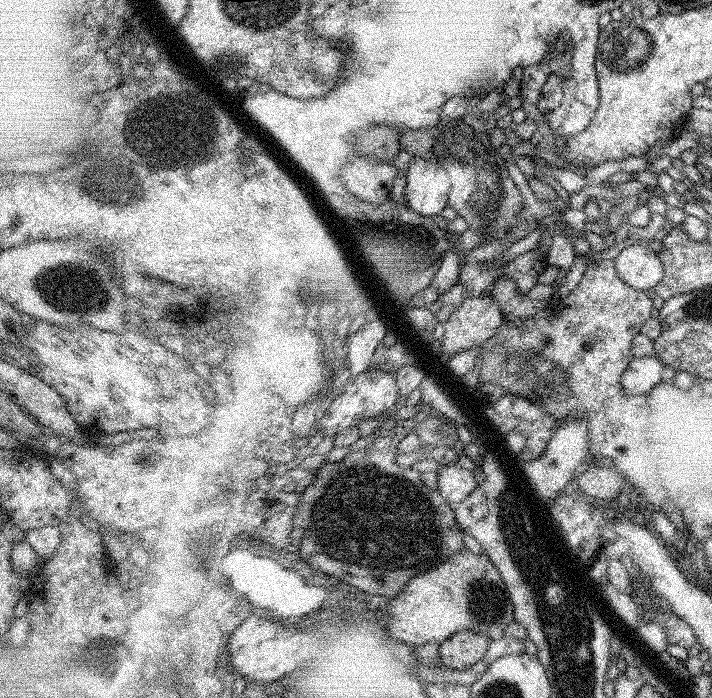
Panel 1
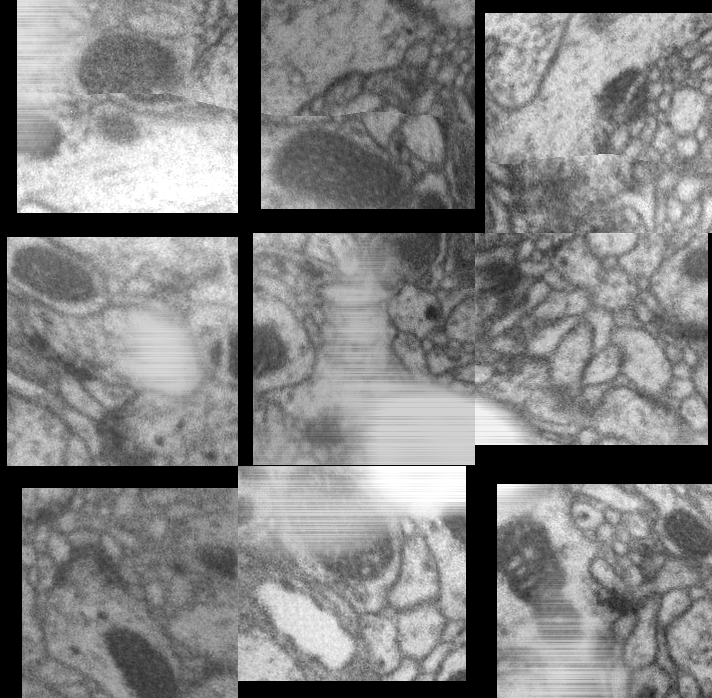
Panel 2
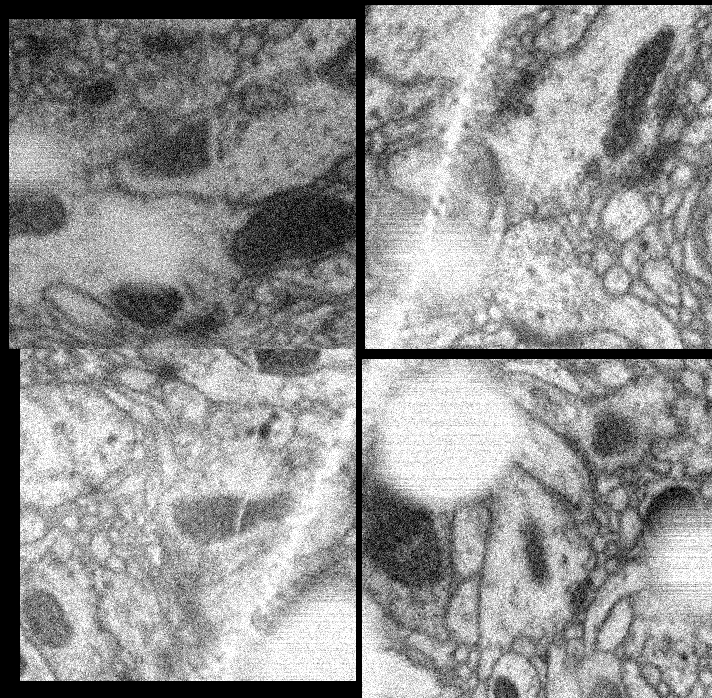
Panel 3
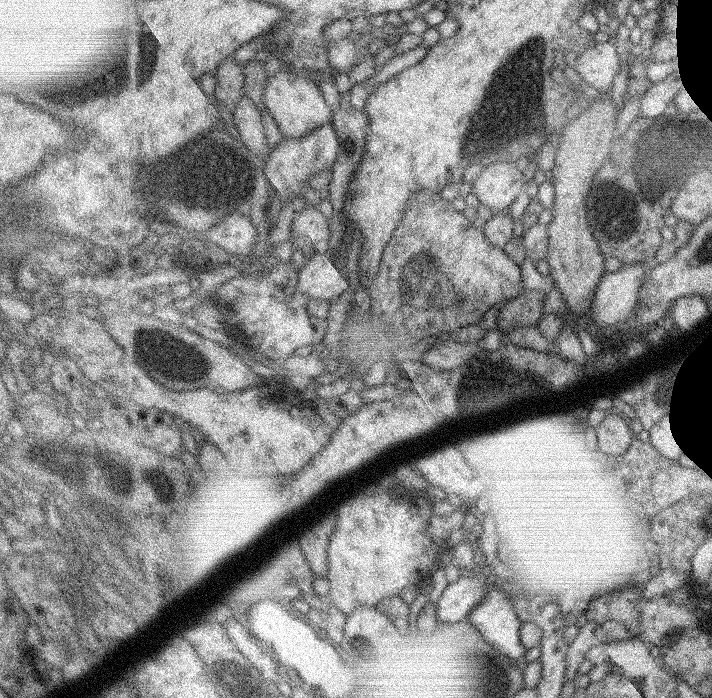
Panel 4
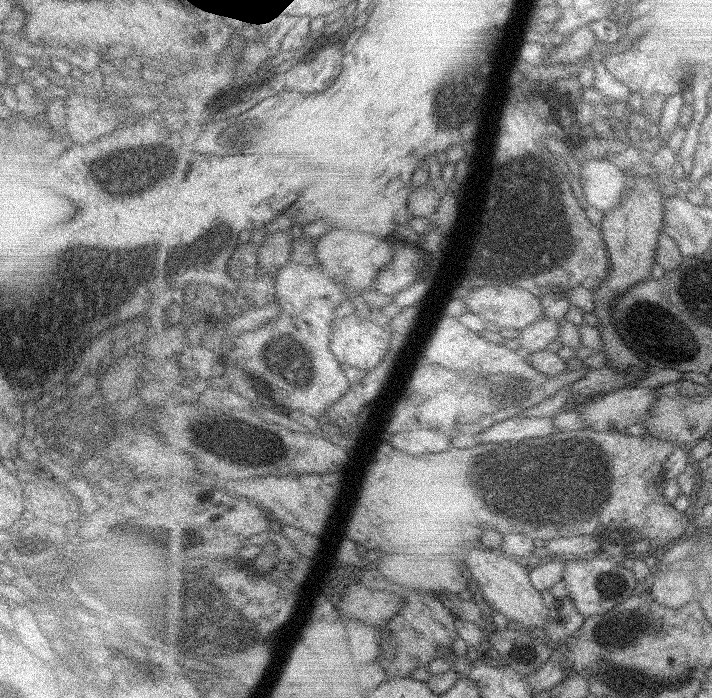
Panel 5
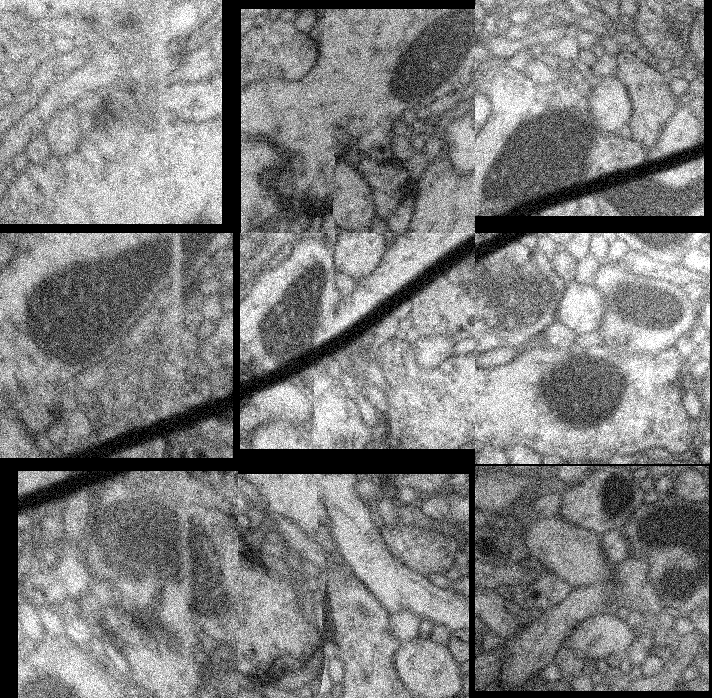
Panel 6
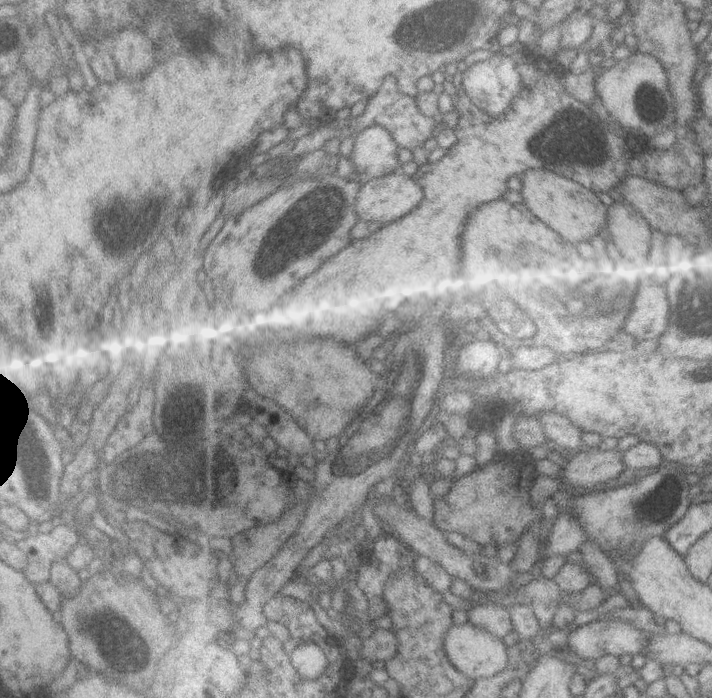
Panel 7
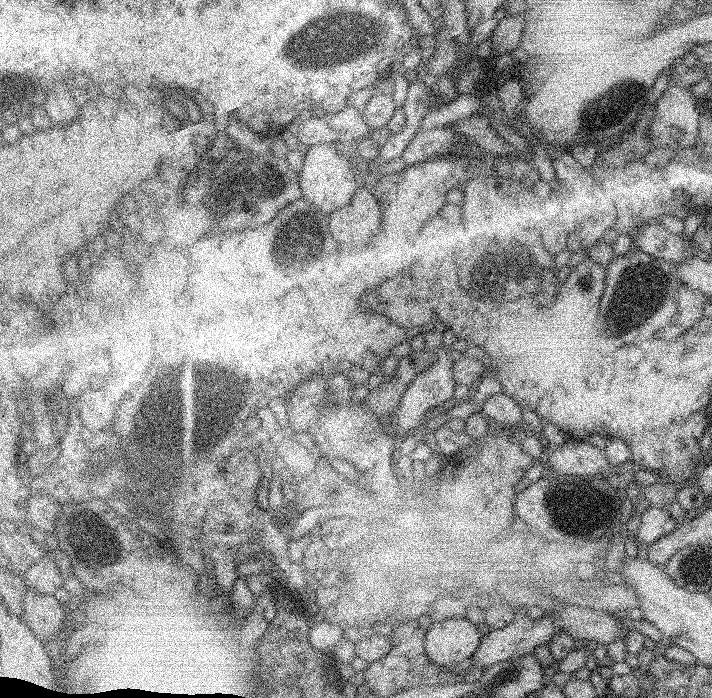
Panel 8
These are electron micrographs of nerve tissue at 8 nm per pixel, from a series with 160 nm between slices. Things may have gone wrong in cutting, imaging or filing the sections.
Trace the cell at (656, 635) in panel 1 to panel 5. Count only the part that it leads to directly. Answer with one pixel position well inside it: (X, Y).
(467, 695)

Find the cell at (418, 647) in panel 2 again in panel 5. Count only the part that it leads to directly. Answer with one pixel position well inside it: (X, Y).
(375, 606)

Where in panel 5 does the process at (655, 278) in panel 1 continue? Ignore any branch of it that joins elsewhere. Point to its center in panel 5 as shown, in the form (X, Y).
(508, 308)

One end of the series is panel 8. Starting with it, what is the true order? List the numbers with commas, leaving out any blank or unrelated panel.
8, 7, 6, 5, 4, 3, 2, 1

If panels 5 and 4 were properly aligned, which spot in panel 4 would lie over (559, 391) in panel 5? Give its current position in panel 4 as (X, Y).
(520, 284)

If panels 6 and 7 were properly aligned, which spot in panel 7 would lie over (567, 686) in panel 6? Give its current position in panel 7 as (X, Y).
(610, 681)

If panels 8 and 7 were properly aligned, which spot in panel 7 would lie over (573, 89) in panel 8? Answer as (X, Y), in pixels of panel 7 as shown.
(605, 96)

